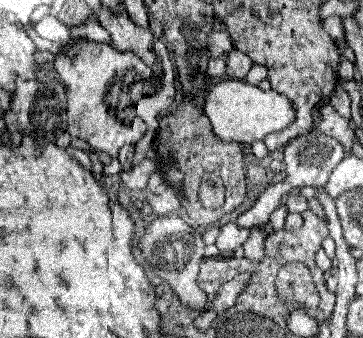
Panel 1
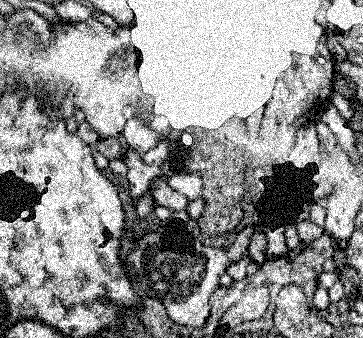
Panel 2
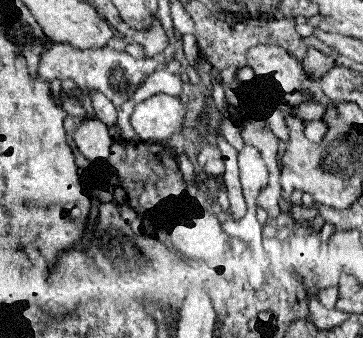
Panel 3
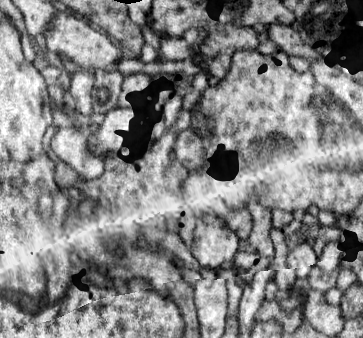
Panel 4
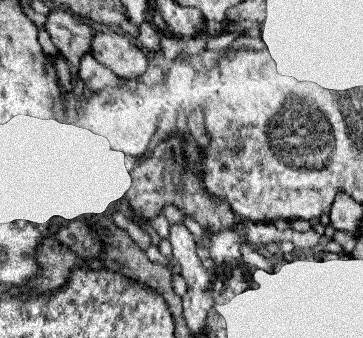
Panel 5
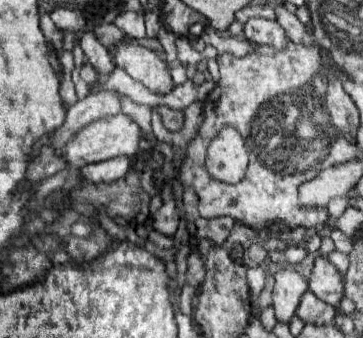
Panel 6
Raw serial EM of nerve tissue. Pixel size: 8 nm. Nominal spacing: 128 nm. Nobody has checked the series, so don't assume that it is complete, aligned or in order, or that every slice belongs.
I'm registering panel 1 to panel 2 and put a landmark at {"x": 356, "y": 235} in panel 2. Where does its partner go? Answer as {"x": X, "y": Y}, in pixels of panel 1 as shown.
{"x": 350, "y": 217}

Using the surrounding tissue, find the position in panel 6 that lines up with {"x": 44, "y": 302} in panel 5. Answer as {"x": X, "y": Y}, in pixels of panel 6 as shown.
{"x": 37, "y": 305}

